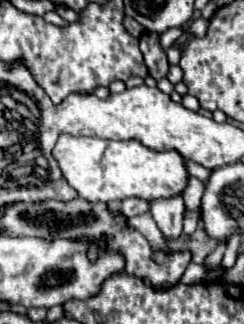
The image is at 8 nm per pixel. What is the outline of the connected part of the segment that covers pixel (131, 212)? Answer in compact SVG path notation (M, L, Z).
M126 198L126 200L122 200L122 212L128 216L128 218L132 218L132 216L138 216L138 214L142 214L142 212L148 212L148 204L146 204L146 200L138 200L138 198Z

